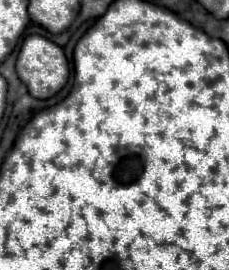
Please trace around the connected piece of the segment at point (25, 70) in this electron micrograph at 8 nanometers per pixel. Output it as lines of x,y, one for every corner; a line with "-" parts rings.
27,36
17,56
17,74
35,98
55,96
69,80
69,64
63,50
43,38

